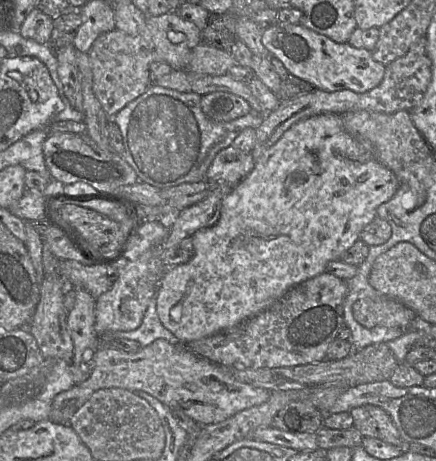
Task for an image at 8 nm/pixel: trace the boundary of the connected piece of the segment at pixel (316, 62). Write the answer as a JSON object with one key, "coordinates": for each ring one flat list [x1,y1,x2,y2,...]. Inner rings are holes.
{"coordinates":[[278,21,276,25,263,29,261,40,267,51,280,60,292,75,310,83,315,89,364,93,378,86,384,77,385,65,376,62,369,50,355,48,347,42,336,43,301,24]]}

